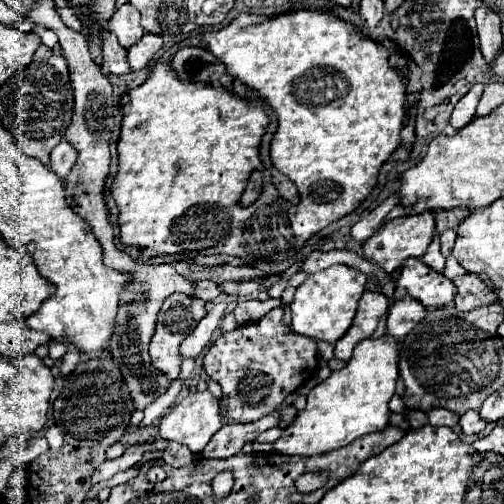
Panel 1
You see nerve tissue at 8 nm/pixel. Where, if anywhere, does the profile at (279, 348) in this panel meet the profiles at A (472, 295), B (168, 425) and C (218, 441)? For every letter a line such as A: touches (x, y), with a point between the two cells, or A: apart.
A: apart
B: touches (219, 412)
C: touches (250, 422)

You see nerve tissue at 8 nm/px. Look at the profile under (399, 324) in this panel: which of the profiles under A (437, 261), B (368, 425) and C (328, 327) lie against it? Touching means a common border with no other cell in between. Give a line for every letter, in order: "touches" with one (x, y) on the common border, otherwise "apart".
A: apart
B: touches (391, 338)
C: apart

